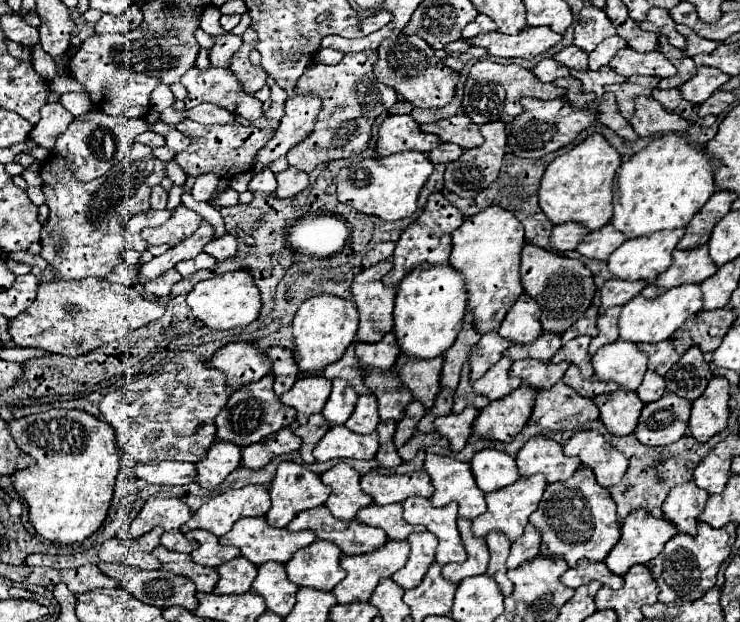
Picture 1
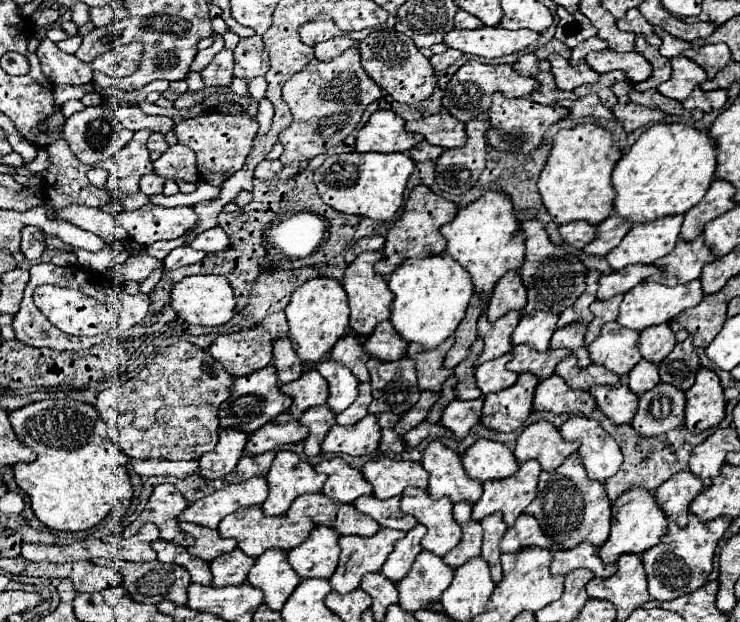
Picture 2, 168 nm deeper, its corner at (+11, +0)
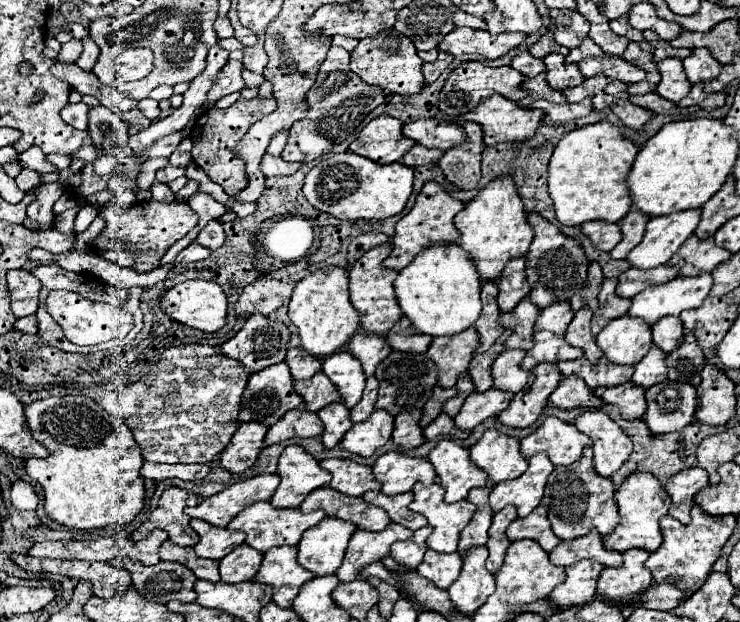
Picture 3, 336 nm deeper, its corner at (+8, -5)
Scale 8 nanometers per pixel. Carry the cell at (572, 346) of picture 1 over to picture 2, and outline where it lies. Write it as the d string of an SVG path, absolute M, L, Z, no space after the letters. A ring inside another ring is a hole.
M570 323L568 327L560 327L554 331L554 337L550 341L550 347L568 347L576 357L580 367L588 367L590 355L584 343L584 333L586 333L586 323Z

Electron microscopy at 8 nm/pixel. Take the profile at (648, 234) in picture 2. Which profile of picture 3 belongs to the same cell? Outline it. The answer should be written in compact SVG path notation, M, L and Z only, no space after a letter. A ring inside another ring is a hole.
M701 210L675 212L675 216L659 216L647 222L643 240L627 254L627 262L635 268L655 268L667 264L679 246L693 234L699 224Z

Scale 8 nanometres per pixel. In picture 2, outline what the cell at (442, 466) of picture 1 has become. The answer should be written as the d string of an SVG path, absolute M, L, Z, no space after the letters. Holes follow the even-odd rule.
M432 441L422 457L424 469L430 473L430 497L450 497L454 503L468 499L478 501L482 495L482 483L470 479L462 467L462 459L458 453L448 449L440 441Z

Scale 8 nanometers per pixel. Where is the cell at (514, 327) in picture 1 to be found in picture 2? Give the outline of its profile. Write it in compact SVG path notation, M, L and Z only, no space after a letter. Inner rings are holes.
M518 271L506 273L494 287L492 297L488 301L488 309L486 309L486 317L490 321L500 319L502 315L506 315L508 311L516 309L522 311L526 305L526 287L520 279Z

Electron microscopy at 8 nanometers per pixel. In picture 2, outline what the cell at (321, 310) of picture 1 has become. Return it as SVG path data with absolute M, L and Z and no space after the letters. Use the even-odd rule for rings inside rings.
M316 277L302 283L290 297L290 303L286 307L286 319L290 325L290 339L298 353L298 357L306 363L320 361L340 339L340 335L348 329L348 299L346 291L342 289L342 283L338 279L328 277Z

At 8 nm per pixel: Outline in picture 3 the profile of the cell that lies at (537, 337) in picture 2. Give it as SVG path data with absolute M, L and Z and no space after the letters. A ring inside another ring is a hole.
M551 304L551 308L545 308L543 312L539 312L533 330L535 332L549 330L549 332L555 332L557 336L563 336L571 320L573 320L573 312L569 304Z

